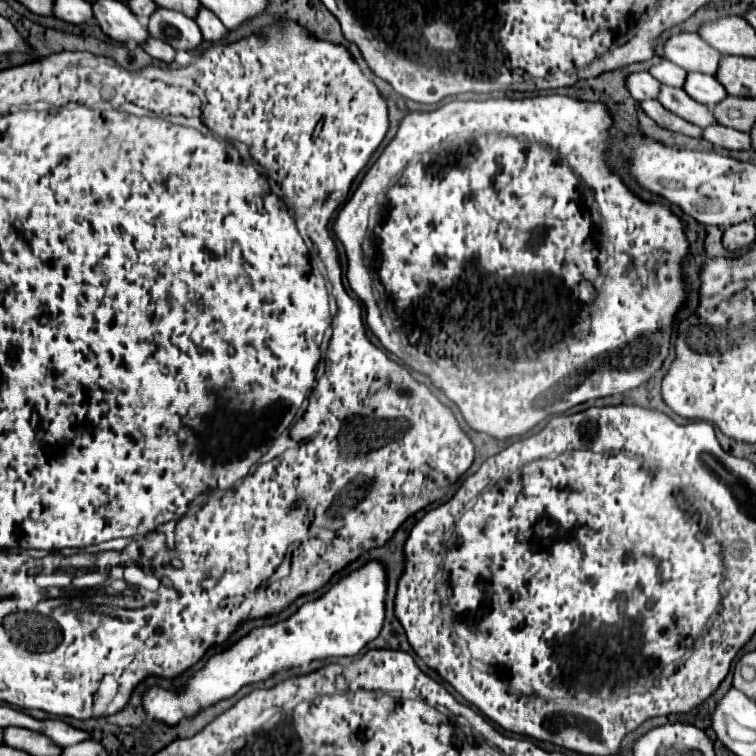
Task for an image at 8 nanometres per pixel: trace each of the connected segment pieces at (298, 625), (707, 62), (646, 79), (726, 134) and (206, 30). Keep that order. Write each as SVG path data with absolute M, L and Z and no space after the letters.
M372 560L360 570L342 578L322 598L300 606L300 610L286 622L254 628L232 648L224 650L222 654L214 654L208 664L188 680L188 686L182 692L150 688L144 694L144 710L148 712L148 716L174 726L182 718L192 718L202 708L234 696L242 686L266 680L280 670L296 666L308 668L314 660L332 656L356 656L382 630L385 621L385 596L384 566Z
M680 32L664 44L664 58L688 72L702 72L716 76L722 54L708 46L698 34Z
M636 72L636 74L628 76L626 86L628 86L630 94L634 96L634 100L642 102L642 100L656 100L662 84L648 72Z
M716 124L714 128L706 128L704 138L708 142L720 146L720 148L726 148L726 150L746 150L746 152L754 150L752 140L750 140L748 134L726 128L726 126L720 126L720 124Z
M200 8L198 16L196 16L196 24L200 26L204 40L208 40L208 42L218 42L218 40L222 40L222 38L226 36L226 32L228 32L228 30L224 28L224 24L222 24L210 10L206 10L206 8Z

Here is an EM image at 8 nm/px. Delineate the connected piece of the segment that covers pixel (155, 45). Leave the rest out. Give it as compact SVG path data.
M150 38L150 40L144 44L144 50L146 50L152 58L156 58L156 60L160 60L160 62L166 62L166 64L172 64L174 58L176 58L176 50L174 50L170 44L164 44L162 40Z

